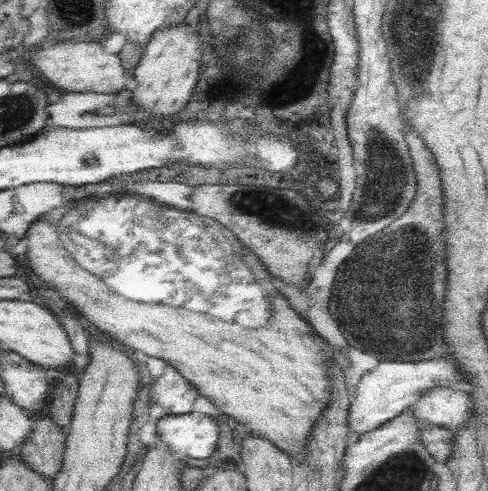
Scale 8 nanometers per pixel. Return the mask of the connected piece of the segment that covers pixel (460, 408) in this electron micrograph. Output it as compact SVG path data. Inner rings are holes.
M435 386L431 390L425 390L417 402L413 402L408 412L415 417L418 422L418 441L427 451L427 454L434 462L445 464L448 454L451 452L453 432L457 432L464 424L472 418L470 410L472 409L469 394L461 391L460 388L441 388Z

